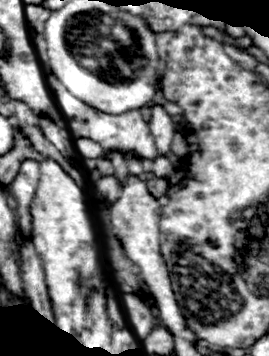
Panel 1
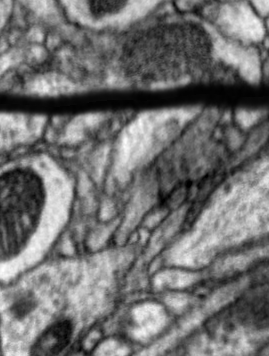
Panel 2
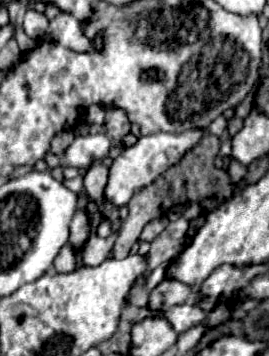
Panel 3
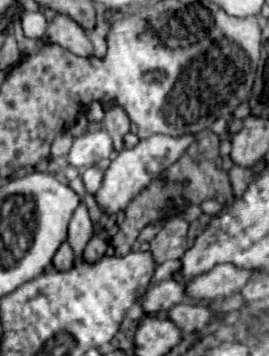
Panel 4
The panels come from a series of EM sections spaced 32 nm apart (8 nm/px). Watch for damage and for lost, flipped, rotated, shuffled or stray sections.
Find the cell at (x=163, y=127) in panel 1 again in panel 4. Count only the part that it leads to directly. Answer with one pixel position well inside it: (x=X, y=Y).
(x=92, y=147)

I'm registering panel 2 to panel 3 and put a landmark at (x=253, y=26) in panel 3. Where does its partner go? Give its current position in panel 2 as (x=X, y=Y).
(x=252, y=59)

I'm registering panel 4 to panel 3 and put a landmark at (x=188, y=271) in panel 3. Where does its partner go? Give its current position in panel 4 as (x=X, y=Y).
(x=188, y=271)

